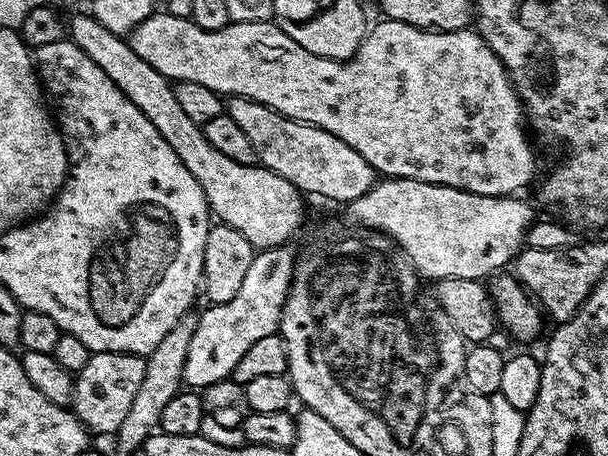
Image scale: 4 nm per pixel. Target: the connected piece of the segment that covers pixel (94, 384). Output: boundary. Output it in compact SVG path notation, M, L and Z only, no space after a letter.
M90 353L87 364L76 371L71 409L94 435L116 435L119 424L123 424L127 412L131 412L131 400L135 400L135 392L139 392L139 384L143 384L144 379L145 358L140 354Z

